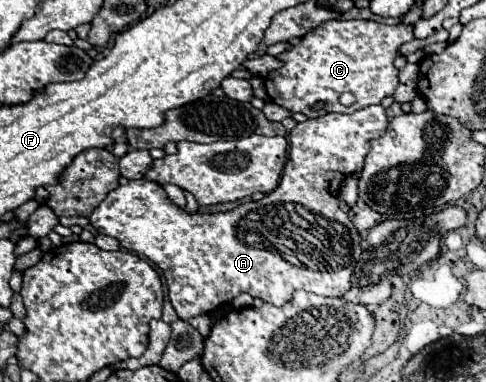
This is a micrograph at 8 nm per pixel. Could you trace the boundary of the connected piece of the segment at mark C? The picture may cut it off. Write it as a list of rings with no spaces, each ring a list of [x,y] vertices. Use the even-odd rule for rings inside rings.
[[[326,21],[290,51],[282,53],[280,59],[284,67],[270,71],[264,77],[268,97],[294,113],[302,111],[310,119],[322,113],[354,113],[368,105],[378,105],[384,97],[394,95],[398,85],[398,69],[394,67],[394,57],[402,43],[412,41],[412,25],[384,25],[376,21]],[[340,93],[352,93],[356,101],[346,107],[338,101]],[[316,103],[324,103],[324,109],[314,109]]]

